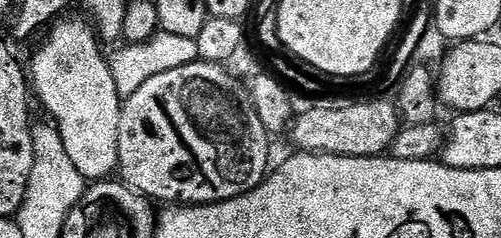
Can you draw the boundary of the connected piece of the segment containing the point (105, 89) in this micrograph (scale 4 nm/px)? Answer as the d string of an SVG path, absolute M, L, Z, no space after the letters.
M69 16L59 19L45 33L46 41L39 46L34 61L28 64L28 80L37 103L39 100L50 111L49 119L63 138L64 147L68 150L73 165L87 181L93 182L113 177L118 168L118 116L122 113L123 101L117 94L107 53L102 53L103 45L91 21Z

